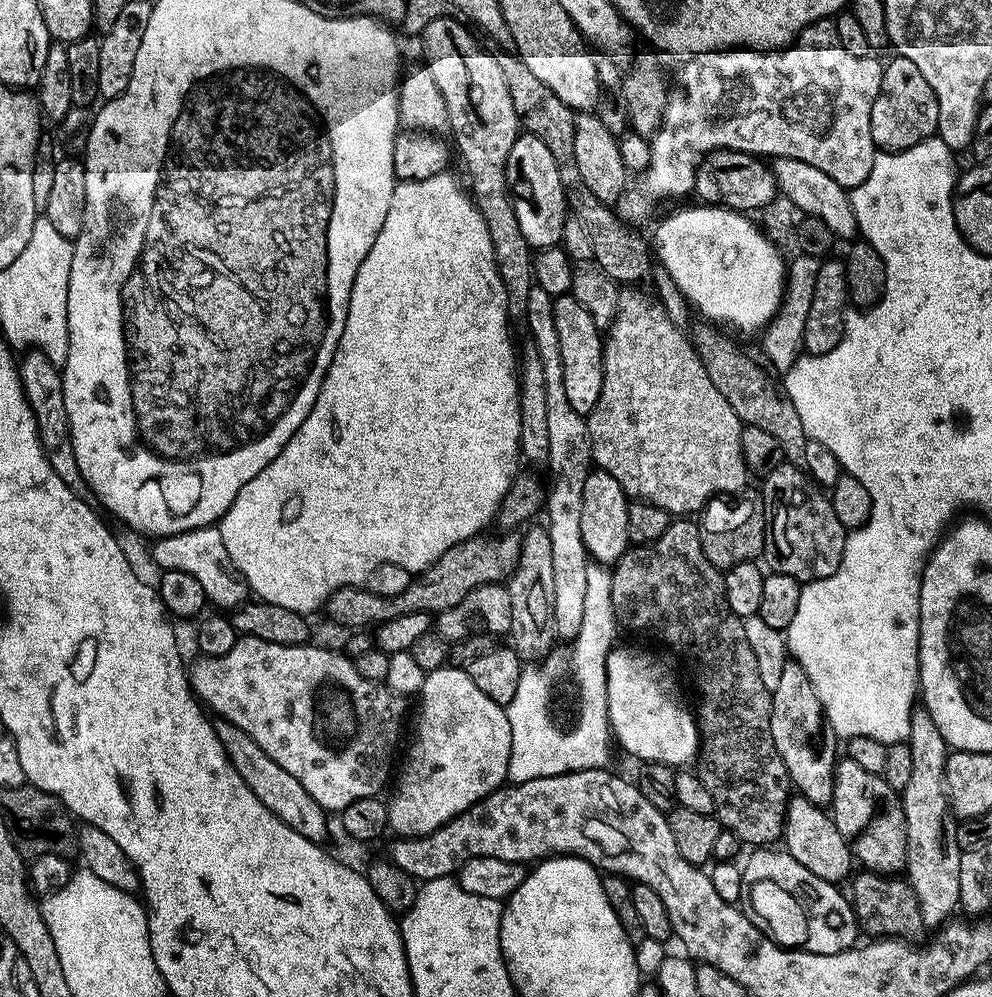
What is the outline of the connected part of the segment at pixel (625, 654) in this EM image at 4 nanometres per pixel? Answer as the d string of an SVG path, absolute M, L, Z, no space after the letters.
M613 647L606 662L608 727L617 745L632 756L651 764L688 766L700 750L698 721L691 711L680 705L676 676L648 652Z

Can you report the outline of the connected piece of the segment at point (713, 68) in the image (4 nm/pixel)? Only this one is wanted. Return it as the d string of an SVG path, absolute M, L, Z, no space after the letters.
M831 19L817 20L808 28L803 28L800 35L783 50L774 52L756 52L752 48L733 48L731 50L717 50L715 52L695 53L680 68L680 89L673 91L668 97L668 104L665 106L664 120L660 129L651 138L650 162L644 172L635 177L634 183L627 189L619 201L614 204L615 211L621 220L629 226L640 226L644 224L656 212L660 200L676 200L679 196L692 196L696 186L696 171L700 168L700 163L710 152L719 152L721 148L732 148L736 152L751 152L753 156L761 158L775 158L785 156L786 158L801 159L812 166L818 167L823 173L834 178L835 182L841 184L844 189L851 190L857 188L870 174L872 163L877 158L878 149L872 135L870 134L870 110L874 110L874 98L878 98L878 90L882 86L882 74L884 64L876 61L875 55L855 56L849 54L838 42L838 30Z

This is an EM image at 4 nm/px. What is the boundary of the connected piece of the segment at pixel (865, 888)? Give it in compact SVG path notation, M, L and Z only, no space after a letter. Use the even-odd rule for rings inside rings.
M869 870L858 872L850 880L850 885L852 884L850 899L861 929L865 933L869 932L869 937L872 938L919 941L921 939L919 936L926 931L926 925L922 918L922 906L918 906L918 894L914 894L912 885L907 879L896 874Z

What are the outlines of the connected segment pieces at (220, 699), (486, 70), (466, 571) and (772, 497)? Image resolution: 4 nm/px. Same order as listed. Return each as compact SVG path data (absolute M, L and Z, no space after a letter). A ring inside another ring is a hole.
M240 636L226 654L197 655L197 660L190 664L190 683L196 696L213 713L216 711L219 719L234 722L234 726L246 730L282 770L294 774L294 778L302 782L318 806L339 814L350 802L358 802L358 798L383 793L392 772L396 747L400 744L406 700L391 692L387 684L362 678L355 663L343 651L331 652L328 648L315 648L314 644L278 646L262 638Z
M448 19L448 35L452 36L452 47L457 47L458 54L469 71L468 101L473 103L470 111L476 118L476 126L484 128L488 136L512 136L517 139L521 136L522 129L518 114L514 110L514 98L510 98L509 73L504 73L503 66L468 33L467 27L469 28L469 25L459 19Z
M477 534L471 536L463 544L456 544L450 550L446 550L446 554L439 556L430 567L425 568L423 572L413 578L410 586L406 586L406 590L402 590L402 594L398 594L397 596L379 596L368 591L367 587L364 586L340 588L333 596L328 598L326 612L329 612L338 623L345 624L348 630L361 630L367 629L369 626L382 625L390 618L398 618L402 614L414 614L415 612L438 614L450 606L458 606L458 602L462 602L462 598L466 598L466 594L470 594L470 590L474 590L479 584L499 584L507 581L508 577L516 571L516 567L520 561L521 537L519 535L484 535Z
M787 462L770 470L770 474L763 477L762 484L766 518L763 555L768 556L772 563L771 571L792 576L801 582L821 580L834 574L842 562L846 530L842 522L838 522L831 499L820 485L803 467Z

